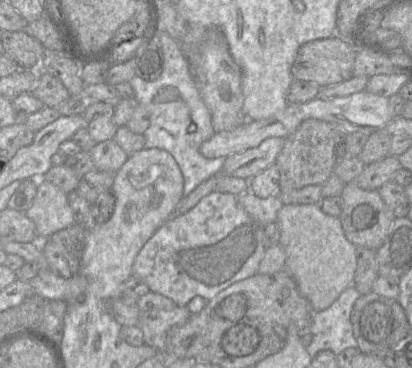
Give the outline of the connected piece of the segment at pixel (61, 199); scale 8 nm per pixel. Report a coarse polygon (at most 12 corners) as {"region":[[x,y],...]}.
{"region":[[37,180],[25,214],[38,241],[74,223],[67,195]]}

